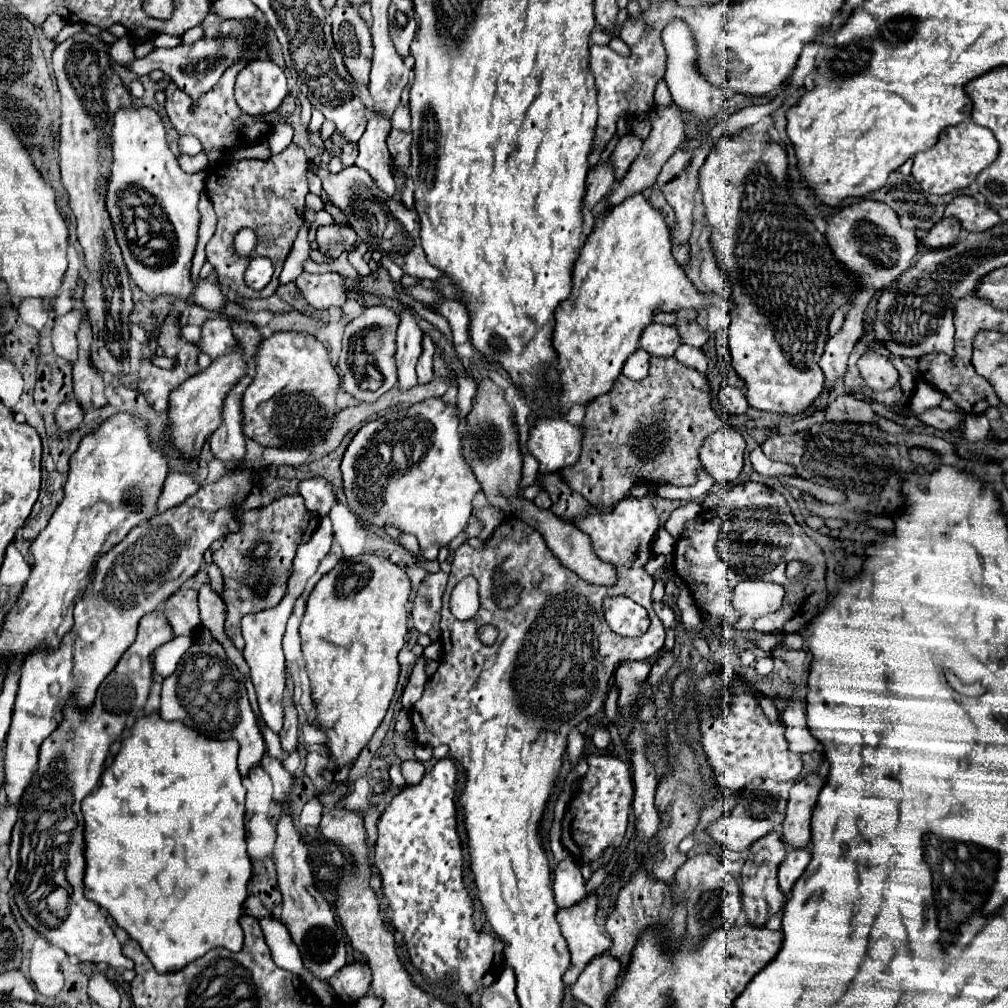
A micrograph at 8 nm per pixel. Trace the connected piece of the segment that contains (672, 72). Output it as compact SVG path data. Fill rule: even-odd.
M672 19L664 29L662 29L662 43L666 47L668 53L668 61L666 61L666 83L668 89L672 93L672 101L678 103L684 111L688 111L694 119L698 121L708 121L710 117L714 117L722 103L724 103L724 91L722 87L710 83L698 69L698 63L694 57L698 57L696 53L696 45L694 45L694 35L692 29L686 25L686 21L682 19Z

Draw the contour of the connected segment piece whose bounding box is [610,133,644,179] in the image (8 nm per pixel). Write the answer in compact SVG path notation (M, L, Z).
M628 133L628 135L620 137L620 141L618 141L618 145L616 145L616 149L610 157L610 161L614 161L614 167L616 167L614 169L616 179L622 179L628 173L630 165L634 163L634 159L638 157L638 153L642 149L642 143L644 143L644 139L634 135L634 133Z

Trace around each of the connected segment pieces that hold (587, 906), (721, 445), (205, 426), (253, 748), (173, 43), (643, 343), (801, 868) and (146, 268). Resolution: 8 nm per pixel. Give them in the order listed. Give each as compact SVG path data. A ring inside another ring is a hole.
M590 893L576 905L560 909L556 915L562 935L572 953L572 963L562 977L566 985L572 985L578 979L578 975L594 959L594 955L606 953L612 945L610 937L600 933L600 927L596 925L596 909L598 897L596 893Z
M722 427L706 439L706 445L702 445L702 467L716 483L732 483L742 471L744 449L744 437L734 429Z
M234 349L228 355L214 359L204 371L198 371L194 377L190 377L190 381L174 391L168 409L168 433L172 437L172 443L182 451L184 457L198 457L206 437L222 425L222 407L226 393L246 375L246 371L248 365L244 361L244 353L240 349Z
M192 643L188 653L180 659L176 671L164 679L162 683L162 703L160 717L166 721L182 721L184 725L196 729L204 737L212 739L236 739L240 745L240 775L248 777L248 773L262 763L266 753L266 745L262 733L256 725L254 711L248 701L246 685L236 665L226 657L220 643ZM210 685L216 685L220 693L220 701L210 705ZM230 699L230 705L226 701Z
M156 33L152 37L152 45L154 47L178 47L180 45L180 37L170 37L166 33Z
M650 323L640 337L640 347L654 357L672 357L678 345L680 345L680 335L676 327L670 325Z
M792 849L786 853L778 869L778 883L784 889L784 893L788 893L796 883L796 879L806 871L810 859L812 859L812 853L808 849Z
M120 107L114 113L114 125L112 125L112 167L110 177L106 185L106 211L110 213L110 221L116 231L118 245L122 249L124 263L128 267L130 277L134 283L146 291L148 295L174 295L186 299L188 295L194 295L196 303L204 309L208 309L212 315L222 315L222 305L226 303L226 295L218 283L198 283L194 285L190 281L190 265L194 257L194 247L198 239L198 195L204 189L206 173L194 173L188 175L180 169L178 157L170 151L166 141L166 127L162 117L152 107ZM132 209L148 209L146 217L134 217Z

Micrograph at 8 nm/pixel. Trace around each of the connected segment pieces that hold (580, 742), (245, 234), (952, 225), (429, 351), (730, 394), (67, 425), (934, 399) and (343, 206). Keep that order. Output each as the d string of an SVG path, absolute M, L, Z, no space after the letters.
M574 729L568 737L568 757L570 757L572 769L576 769L576 765L578 765L578 757L582 755L582 747L584 747L584 737L580 735L578 729Z
M242 229L234 237L234 253L238 257L250 257L250 253L256 249L256 233L252 229Z
M944 217L942 221L938 221L930 231L928 235L924 237L924 247L928 249L944 249L944 247L950 247L958 241L962 229L958 225L958 219L956 217Z
M424 335L422 339L422 355L418 359L418 365L416 365L416 371L418 371L418 381L420 383L428 383L432 379L432 355L434 355L434 341L430 335Z
M724 387L722 389L722 395L728 397L728 405L726 405L726 411L732 413L732 415L738 415L738 413L744 413L750 405L744 397L744 391L742 389L736 389L736 387Z
M76 399L64 401L64 403L58 407L56 423L60 425L62 431L74 431L74 429L78 429L78 425L80 425L82 421L84 421L84 409L82 409L82 405L80 405Z
M918 379L914 395L910 399L910 411L916 415L922 415L926 409L940 407L940 401L942 401L942 393L934 389L930 383L926 383L924 379Z
M312 161L308 163L308 167L322 179L322 187L330 203L336 205L346 215L348 225L358 233L360 241L364 241L372 251L378 251L382 257L402 267L406 275L430 281L442 277L442 273L428 263L426 253L420 245L420 225L416 211L404 207L404 203L400 201L394 201L392 195L382 193L382 189L378 189L370 173L366 173L356 165L346 167L340 173L330 173L326 165L316 165Z

